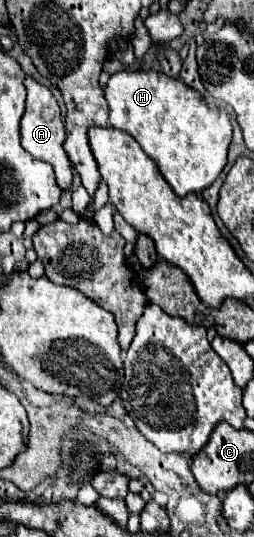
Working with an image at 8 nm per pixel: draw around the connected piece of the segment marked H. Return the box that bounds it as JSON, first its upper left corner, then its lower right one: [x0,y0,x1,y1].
[105,70,231,196]

